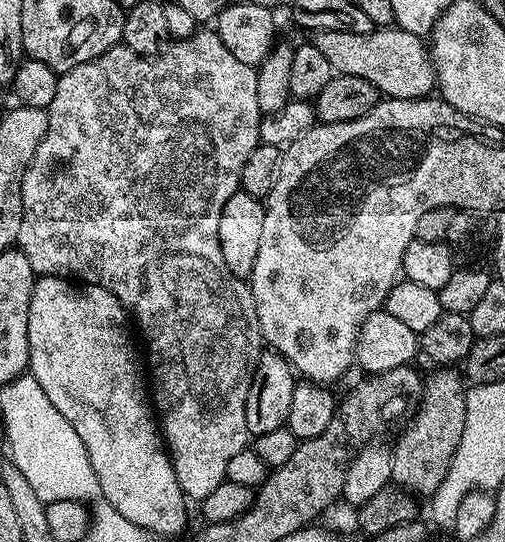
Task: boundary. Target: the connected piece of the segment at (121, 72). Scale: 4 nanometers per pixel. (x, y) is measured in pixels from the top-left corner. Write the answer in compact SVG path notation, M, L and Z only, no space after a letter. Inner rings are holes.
M202 28L188 38L171 41L153 56L137 54L125 44L119 44L76 68L59 73L56 96L52 96L52 104L46 110L48 132L44 132L44 140L40 140L30 166L22 177L22 219L17 241L24 256L28 256L28 264L32 264L35 275L54 274L57 278L104 288L119 298L132 318L138 321L138 330L146 341L147 354L145 350L144 358L152 383L152 406L160 423L160 433L170 455L170 463L176 472L176 480L190 500L201 500L214 489L220 488L220 484L226 481L232 456L247 449L252 438L246 419L248 388L252 388L256 364L264 353L262 329L249 281L232 276L232 272L228 272L228 264L224 264L224 252L220 252L220 212L224 212L228 196L239 193L244 160L248 160L248 156L252 156L260 144L258 123L264 115L260 104L256 104L258 72L253 66L240 64L240 60L236 60L236 56L224 48L217 32L206 29L210 28Z

